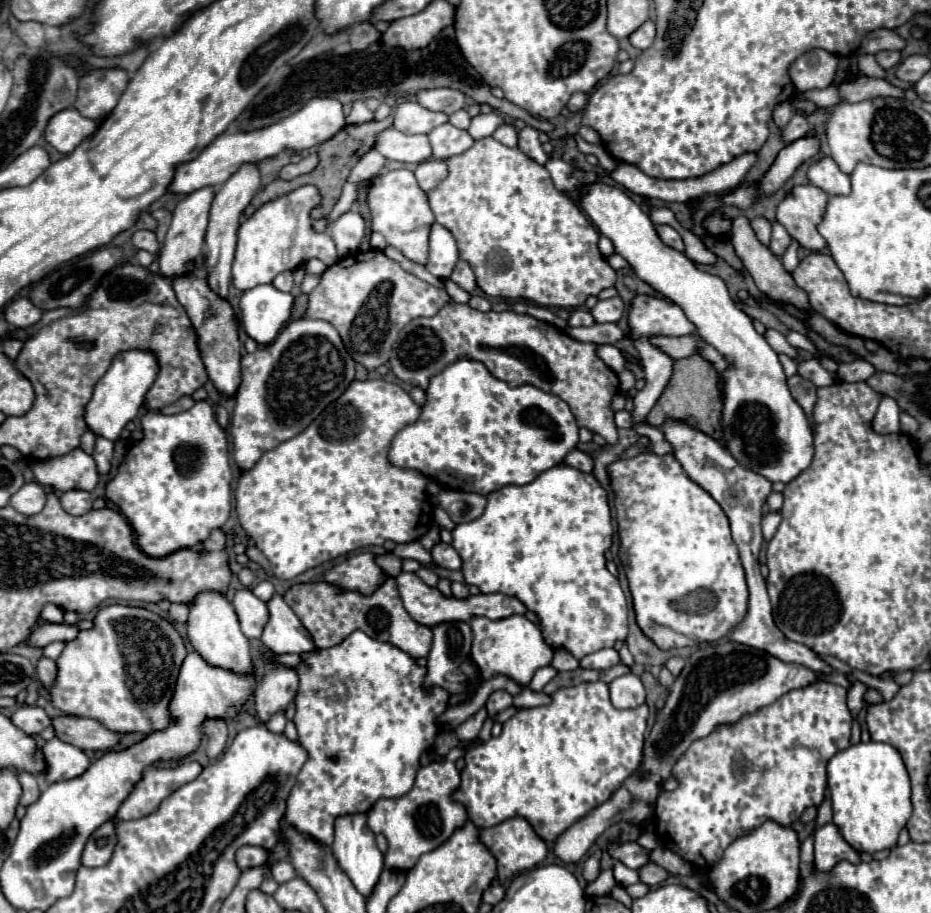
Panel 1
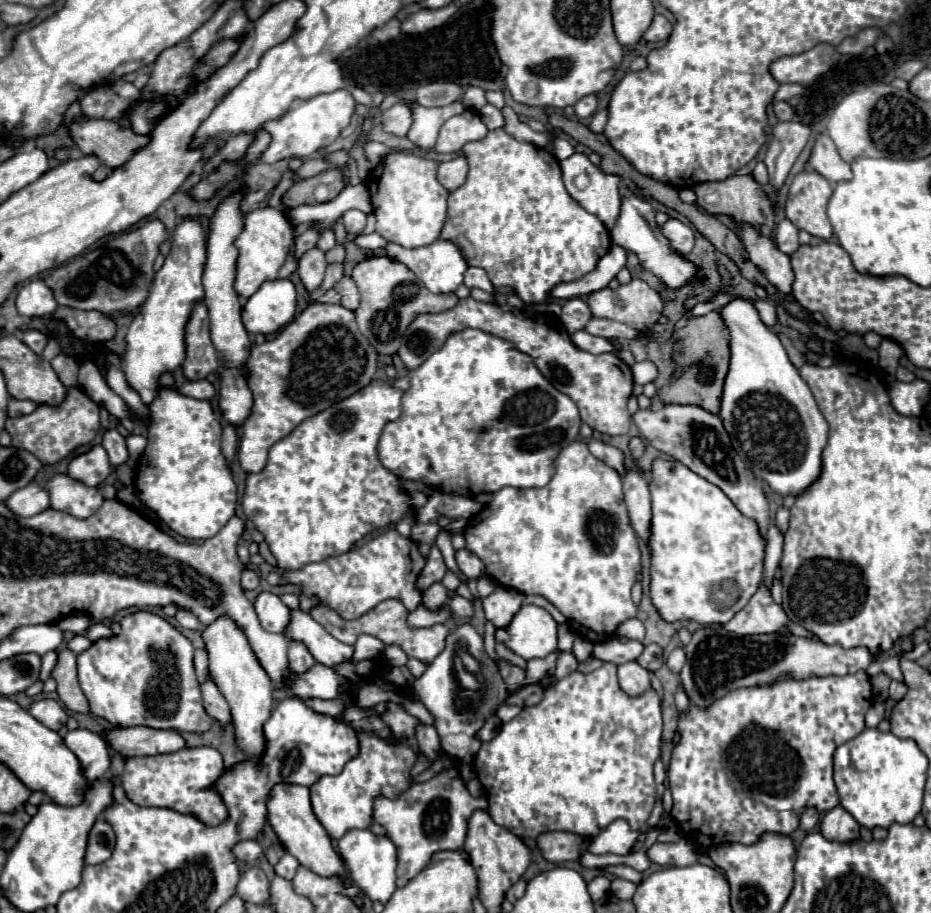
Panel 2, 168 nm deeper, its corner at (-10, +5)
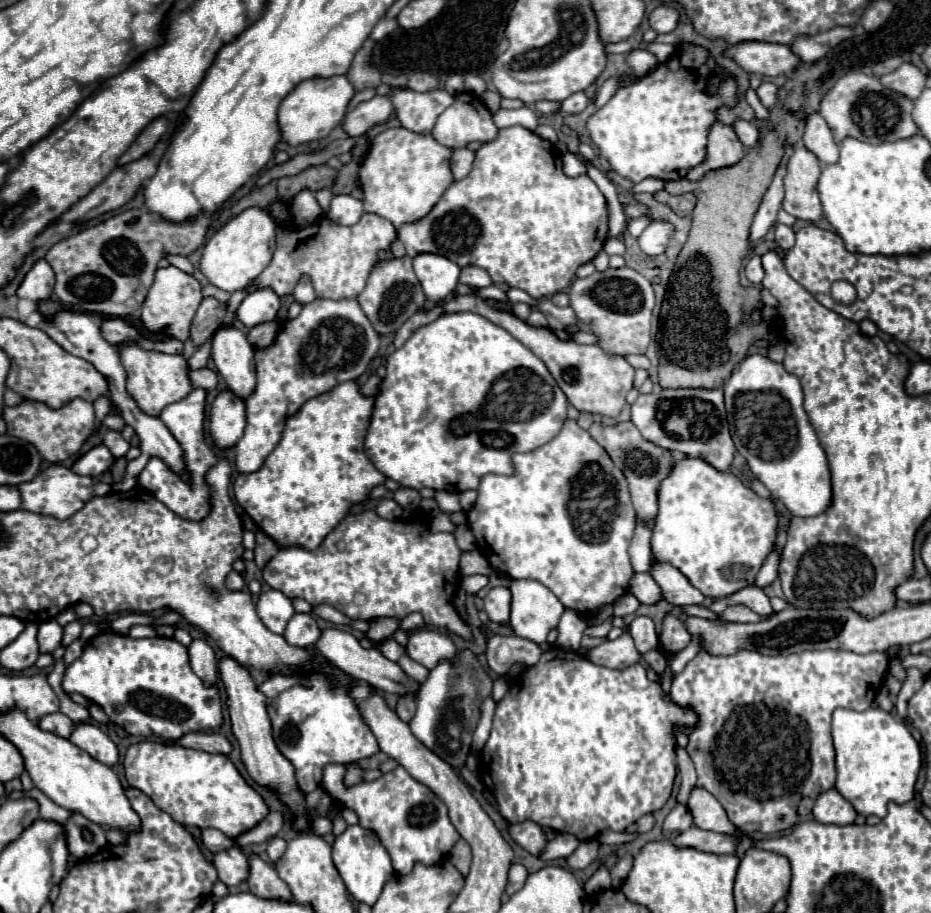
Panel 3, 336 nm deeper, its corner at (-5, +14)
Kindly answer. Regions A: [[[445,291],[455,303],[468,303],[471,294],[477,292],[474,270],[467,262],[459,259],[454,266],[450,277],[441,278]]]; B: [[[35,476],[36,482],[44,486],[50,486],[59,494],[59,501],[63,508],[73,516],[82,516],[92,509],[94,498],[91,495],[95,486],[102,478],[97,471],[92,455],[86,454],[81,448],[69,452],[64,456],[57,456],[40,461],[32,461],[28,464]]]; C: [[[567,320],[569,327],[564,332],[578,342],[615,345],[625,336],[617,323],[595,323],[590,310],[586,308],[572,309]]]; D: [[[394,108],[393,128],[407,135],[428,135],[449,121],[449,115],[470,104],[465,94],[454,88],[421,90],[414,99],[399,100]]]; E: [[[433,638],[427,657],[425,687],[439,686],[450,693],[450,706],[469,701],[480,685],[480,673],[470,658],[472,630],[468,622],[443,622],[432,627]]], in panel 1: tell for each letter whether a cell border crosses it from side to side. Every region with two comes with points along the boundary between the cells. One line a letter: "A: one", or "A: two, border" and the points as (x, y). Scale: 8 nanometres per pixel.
A: two, border (450, 276), (459, 286), (471, 293)
B: two, border (91, 491), (68, 489), (59, 494)
C: two, border (596, 323), (588, 326), (569, 327)
D: two, border (413, 99), (427, 109), (438, 110), (448, 115)
E: one

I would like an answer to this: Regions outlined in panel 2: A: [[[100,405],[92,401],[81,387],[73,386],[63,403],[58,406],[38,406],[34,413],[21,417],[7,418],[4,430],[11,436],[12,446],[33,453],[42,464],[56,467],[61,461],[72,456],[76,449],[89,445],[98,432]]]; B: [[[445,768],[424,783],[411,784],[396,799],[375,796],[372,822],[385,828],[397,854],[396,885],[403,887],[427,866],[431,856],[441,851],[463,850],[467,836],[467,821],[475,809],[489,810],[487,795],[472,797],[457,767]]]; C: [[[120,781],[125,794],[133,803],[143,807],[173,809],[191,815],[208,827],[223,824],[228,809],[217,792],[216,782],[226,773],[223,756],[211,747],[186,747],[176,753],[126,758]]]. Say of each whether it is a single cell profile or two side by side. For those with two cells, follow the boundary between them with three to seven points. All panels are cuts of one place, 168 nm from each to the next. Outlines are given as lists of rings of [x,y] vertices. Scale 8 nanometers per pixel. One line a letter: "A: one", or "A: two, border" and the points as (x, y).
A: one
B: one
C: one

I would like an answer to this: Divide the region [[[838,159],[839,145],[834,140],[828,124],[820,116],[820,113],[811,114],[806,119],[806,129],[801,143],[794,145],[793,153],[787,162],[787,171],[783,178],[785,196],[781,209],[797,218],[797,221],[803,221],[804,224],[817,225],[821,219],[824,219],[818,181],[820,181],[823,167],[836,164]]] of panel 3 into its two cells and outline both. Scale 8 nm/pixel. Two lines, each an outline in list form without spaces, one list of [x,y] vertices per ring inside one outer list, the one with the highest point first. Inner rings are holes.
[[[820,113],[811,114],[806,119],[806,129],[801,144],[816,156],[818,163],[823,167],[838,162],[839,145]]]
[[[794,145],[783,178],[785,196],[781,209],[804,224],[817,225],[824,219],[818,192],[822,169],[823,165],[804,145]]]

